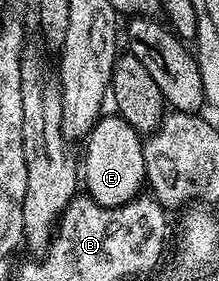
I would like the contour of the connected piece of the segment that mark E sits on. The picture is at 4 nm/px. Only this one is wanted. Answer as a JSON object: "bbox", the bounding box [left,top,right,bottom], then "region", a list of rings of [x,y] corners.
{"bbox":[82,114,146,209],"region":[[[105,114],[97,121],[86,139],[84,165],[82,161],[82,181],[83,184],[84,181],[86,183],[85,192],[87,196],[100,206],[105,206],[108,209],[125,205],[126,202],[130,202],[133,198],[139,196],[146,183],[144,141],[141,134],[130,127],[120,114]]]}

